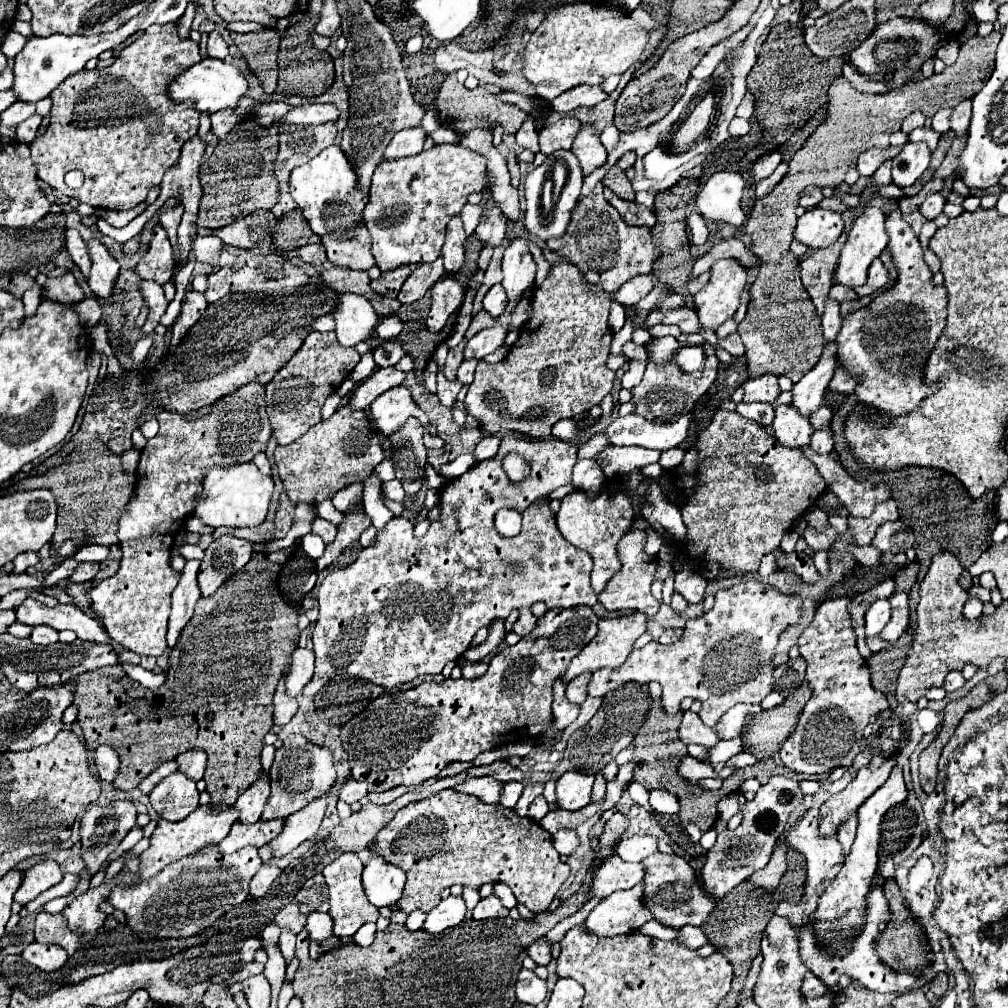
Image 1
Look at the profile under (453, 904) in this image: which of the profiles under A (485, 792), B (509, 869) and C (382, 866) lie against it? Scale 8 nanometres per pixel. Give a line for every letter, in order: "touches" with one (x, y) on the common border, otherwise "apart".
A: apart
B: touches (434, 906)
C: apart

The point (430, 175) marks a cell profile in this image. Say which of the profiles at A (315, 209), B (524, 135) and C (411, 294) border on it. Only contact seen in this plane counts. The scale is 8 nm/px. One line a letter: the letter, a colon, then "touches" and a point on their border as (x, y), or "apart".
A: touches (367, 231)
B: apart
C: touches (426, 262)

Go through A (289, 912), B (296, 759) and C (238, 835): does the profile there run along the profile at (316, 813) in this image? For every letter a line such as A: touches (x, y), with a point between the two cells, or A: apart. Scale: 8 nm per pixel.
A: apart
B: touches (307, 804)
C: touches (278, 833)

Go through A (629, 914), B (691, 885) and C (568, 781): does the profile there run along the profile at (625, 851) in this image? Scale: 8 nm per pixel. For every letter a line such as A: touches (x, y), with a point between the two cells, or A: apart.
A: apart
B: touches (648, 854)
C: apart

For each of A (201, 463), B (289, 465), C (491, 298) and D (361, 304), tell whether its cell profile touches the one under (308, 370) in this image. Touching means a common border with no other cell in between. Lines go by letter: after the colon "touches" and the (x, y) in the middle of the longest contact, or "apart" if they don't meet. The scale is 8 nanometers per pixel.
A: touches (268, 417)
B: touches (301, 435)
C: apart
D: touches (339, 341)

